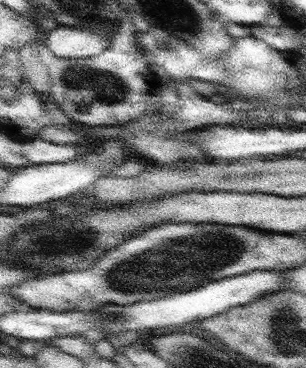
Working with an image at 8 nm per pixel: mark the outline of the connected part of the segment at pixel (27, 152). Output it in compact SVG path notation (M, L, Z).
M30 138L22 142L22 153L30 160L30 165L68 162L74 160L74 152L78 154L74 144L52 144L42 138Z

